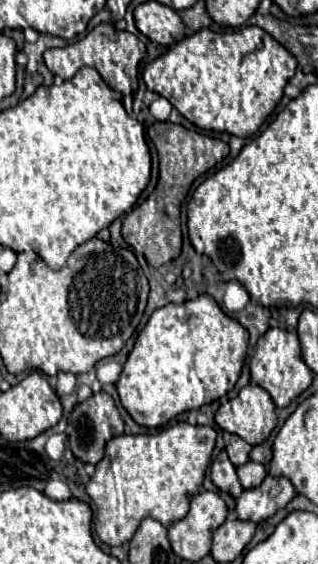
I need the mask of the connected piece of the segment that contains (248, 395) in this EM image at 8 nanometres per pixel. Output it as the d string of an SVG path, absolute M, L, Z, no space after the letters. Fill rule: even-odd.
M249 383L235 399L217 409L215 423L223 431L239 435L249 445L259 445L277 425L275 405L263 387Z

